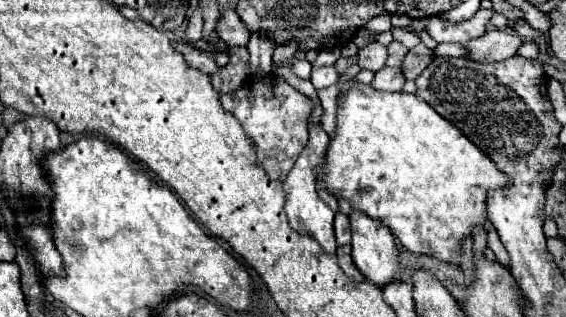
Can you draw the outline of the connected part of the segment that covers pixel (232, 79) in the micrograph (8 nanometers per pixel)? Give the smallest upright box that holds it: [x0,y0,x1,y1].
[210,45,248,95]

